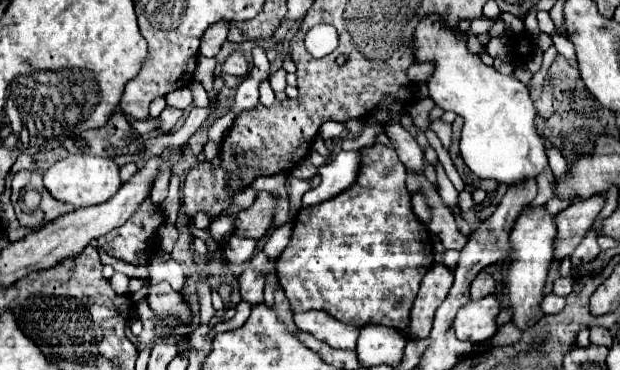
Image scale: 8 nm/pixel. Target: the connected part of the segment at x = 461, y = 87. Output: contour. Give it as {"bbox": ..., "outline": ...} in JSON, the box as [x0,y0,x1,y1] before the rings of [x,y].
{"bbox":[415,21,549,187],"outline":[[[423,21],[419,25],[419,33],[415,33],[415,45],[419,43],[419,63],[435,61],[435,71],[427,79],[429,97],[445,111],[455,111],[465,119],[461,129],[461,157],[465,165],[479,179],[495,179],[501,185],[515,187],[517,183],[525,183],[527,179],[535,179],[549,165],[545,155],[545,145],[541,135],[537,133],[537,109],[529,97],[529,89],[517,81],[513,75],[501,75],[493,67],[487,67],[479,55],[467,51],[465,41],[461,41],[459,33],[443,33],[439,25],[431,25],[431,21]]]}

